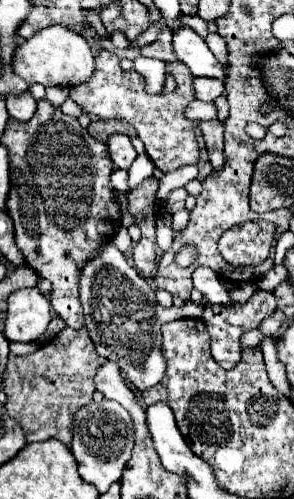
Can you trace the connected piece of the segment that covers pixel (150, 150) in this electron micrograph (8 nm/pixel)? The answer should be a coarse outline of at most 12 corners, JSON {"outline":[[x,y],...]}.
{"outline":[[103,50],[89,84],[69,88],[85,114],[133,124],[161,172],[197,164],[183,116],[193,74],[167,62],[173,92],[147,94]]}

